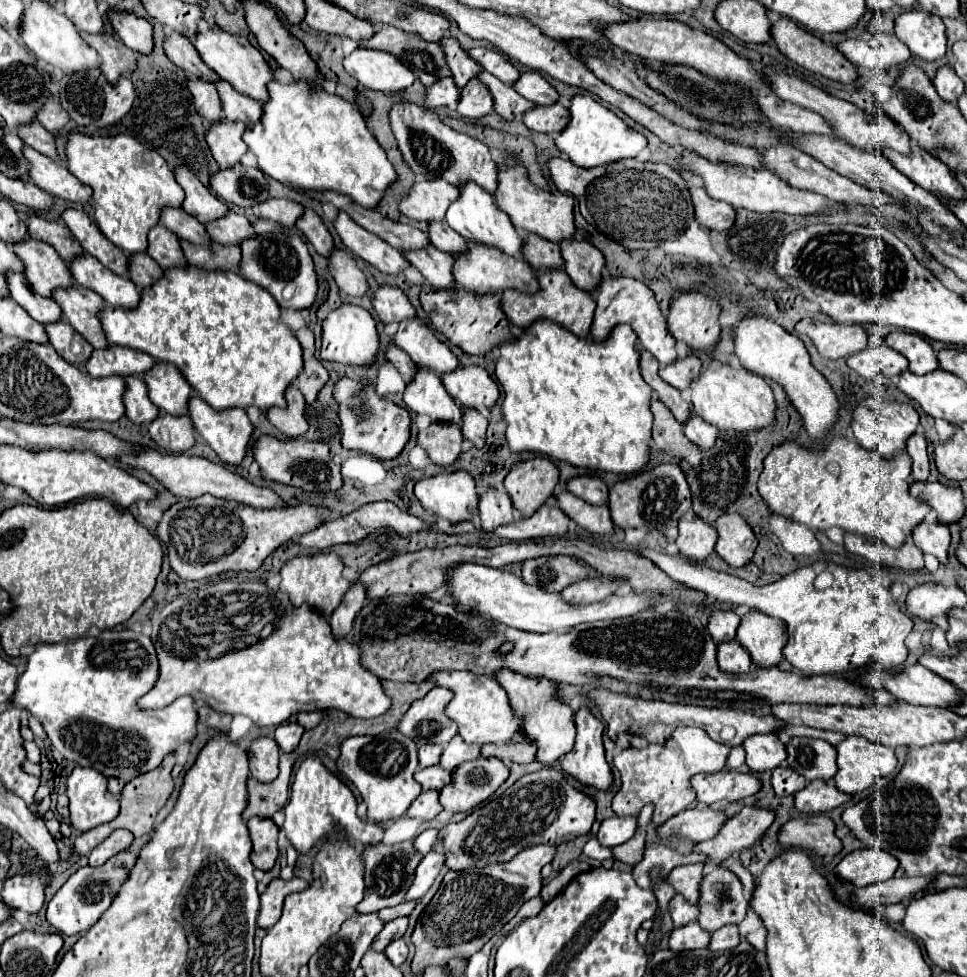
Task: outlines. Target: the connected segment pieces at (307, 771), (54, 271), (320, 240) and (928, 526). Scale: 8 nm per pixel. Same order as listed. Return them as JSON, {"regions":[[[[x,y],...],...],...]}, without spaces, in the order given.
{"regions":[[[[305,758],[295,774],[295,780],[291,784],[291,798],[285,806],[285,824],[283,832],[287,834],[291,846],[299,852],[305,854],[317,844],[321,838],[327,838],[339,830],[339,834],[347,834],[353,842],[359,842],[363,846],[377,844],[383,836],[383,828],[379,828],[373,822],[363,822],[357,818],[357,800],[353,792],[339,780],[335,778],[325,766],[321,764],[319,758]]],[[[29,238],[23,244],[15,244],[13,252],[23,260],[25,278],[33,292],[51,298],[53,290],[73,286],[69,266],[59,258],[59,254],[49,244]]],[[[305,210],[303,218],[299,218],[299,222],[297,222],[297,230],[307,238],[307,242],[315,248],[317,254],[329,258],[331,252],[335,250],[335,244],[333,244],[333,238],[331,238],[327,226],[313,210]]],[[[921,522],[913,530],[913,542],[925,554],[933,554],[939,558],[941,564],[947,564],[947,554],[949,554],[949,544],[951,544],[949,526]]]]}

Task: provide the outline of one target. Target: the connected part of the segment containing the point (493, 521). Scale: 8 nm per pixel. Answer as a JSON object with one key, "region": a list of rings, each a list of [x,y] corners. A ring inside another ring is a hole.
{"region":[[[489,490],[483,498],[479,498],[479,518],[481,528],[485,532],[493,532],[499,526],[513,522],[513,504],[505,492]]]}

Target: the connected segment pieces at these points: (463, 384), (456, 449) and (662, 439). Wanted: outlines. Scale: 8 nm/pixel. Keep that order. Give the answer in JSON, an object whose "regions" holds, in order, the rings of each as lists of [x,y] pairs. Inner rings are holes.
{"regions":[[[[459,366],[441,376],[445,390],[463,406],[479,412],[489,412],[499,400],[499,388],[491,376],[479,366]]],[[[435,422],[427,430],[421,430],[417,438],[417,444],[439,466],[451,466],[459,458],[461,442],[463,434],[459,426],[441,426]]],[[[653,396],[651,400],[651,412],[655,416],[653,422],[653,442],[667,454],[671,454],[677,460],[689,462],[693,468],[701,462],[701,450],[697,446],[691,446],[683,434],[683,426],[675,420],[675,416],[663,406],[663,402]]]]}

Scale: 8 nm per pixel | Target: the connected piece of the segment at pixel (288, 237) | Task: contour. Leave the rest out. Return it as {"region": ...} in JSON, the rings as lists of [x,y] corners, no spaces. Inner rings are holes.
{"region":[[[275,228],[275,232],[269,234],[269,236],[257,236],[257,238],[243,240],[241,242],[241,254],[243,254],[243,260],[241,260],[239,272],[247,280],[265,288],[277,300],[277,304],[281,308],[305,310],[305,308],[313,306],[313,302],[317,298],[319,284],[317,284],[317,274],[315,274],[313,260],[309,256],[307,244],[301,236],[297,236],[295,232],[289,232],[289,230]],[[289,282],[295,284],[295,294],[287,300],[287,298],[283,298],[283,288]]]}

